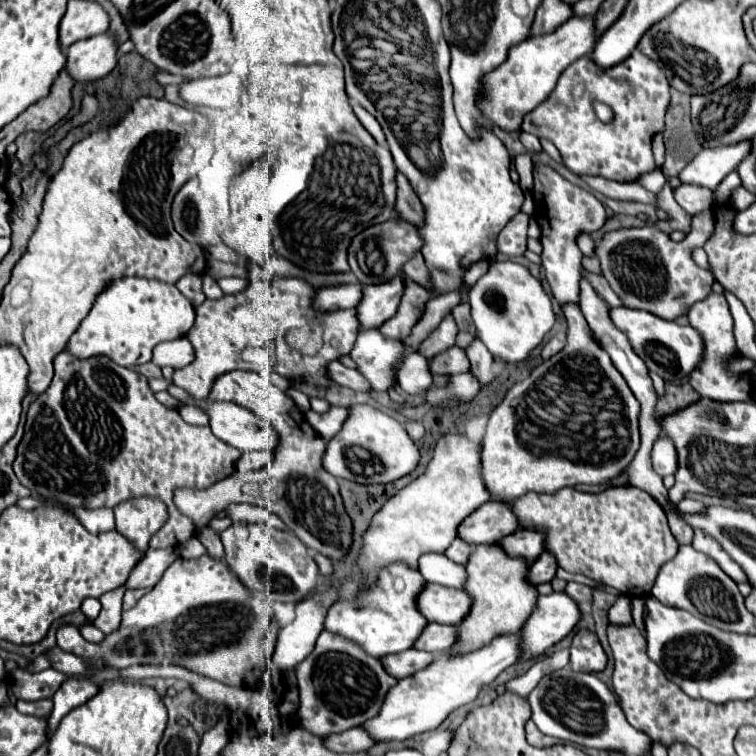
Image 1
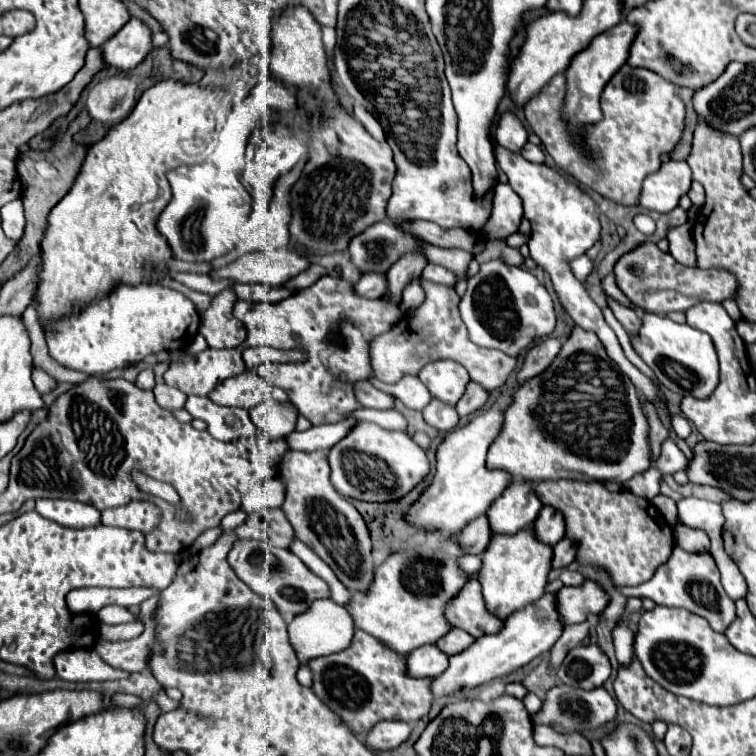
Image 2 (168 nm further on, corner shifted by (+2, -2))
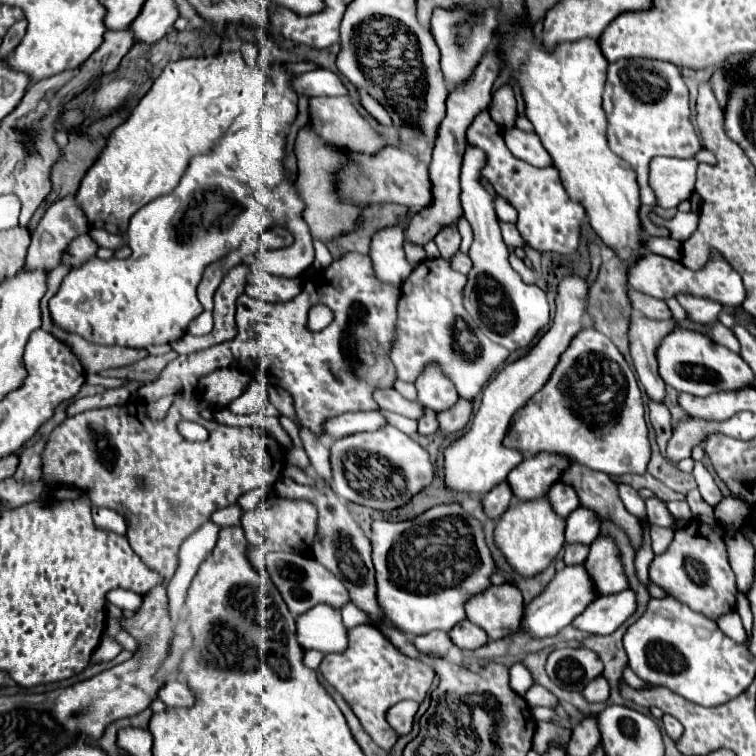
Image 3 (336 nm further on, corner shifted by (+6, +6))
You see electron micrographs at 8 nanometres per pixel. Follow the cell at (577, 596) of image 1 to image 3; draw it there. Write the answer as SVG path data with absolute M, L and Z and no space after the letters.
M565 544L565 564L573 566L573 564L583 564L585 556L589 554L589 546L587 544Z

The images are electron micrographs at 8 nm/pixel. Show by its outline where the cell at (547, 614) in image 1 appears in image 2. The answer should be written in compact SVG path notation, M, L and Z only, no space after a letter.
M585 582L577 588L561 588L557 592L557 612L565 626L585 622L587 614L601 614L609 596L595 584Z

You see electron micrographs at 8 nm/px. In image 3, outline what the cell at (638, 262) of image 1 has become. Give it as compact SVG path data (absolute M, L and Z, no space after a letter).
M645 252L629 268L627 278L629 278L629 286L633 286L635 290L639 290L643 294L649 294L649 296L655 296L655 298L661 300L671 298L677 292L689 292L689 294L701 294L701 296L713 298L717 302L723 302L725 306L741 306L745 296L747 296L745 286L741 282L741 276L717 254L711 258L711 262L703 270L693 272L693 270L685 268L681 262L675 262L675 260L669 260L669 258Z

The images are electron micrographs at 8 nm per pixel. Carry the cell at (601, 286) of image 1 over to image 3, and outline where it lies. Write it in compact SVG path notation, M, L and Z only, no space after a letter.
M633 312L629 328L629 348L635 362L639 382L643 384L647 396L653 402L663 402L665 382L657 372L657 348L661 340L679 326L679 320L671 318L667 322L651 320L641 312Z

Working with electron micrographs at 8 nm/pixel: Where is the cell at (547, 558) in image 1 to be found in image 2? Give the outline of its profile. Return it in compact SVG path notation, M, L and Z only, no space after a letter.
M567 538L559 540L559 544L553 546L551 568L567 568L573 560L575 560L575 548L573 548L573 542L569 542Z

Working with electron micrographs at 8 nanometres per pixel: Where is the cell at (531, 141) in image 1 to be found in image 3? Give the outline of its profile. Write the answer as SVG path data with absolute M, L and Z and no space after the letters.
M509 128L505 132L505 142L513 156L525 160L535 168L547 168L551 164L551 156L543 148L539 136L535 132L523 132L519 128Z

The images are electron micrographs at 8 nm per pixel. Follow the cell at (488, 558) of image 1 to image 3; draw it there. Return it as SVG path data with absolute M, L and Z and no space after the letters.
M545 496L541 500L533 500L533 502L517 500L499 518L497 528L495 528L495 544L507 556L509 564L515 570L519 570L521 576L525 576L525 578L535 576L535 574L543 572L553 562L553 558L559 554L559 550L563 548L565 518L557 516L557 512L551 508L551 504Z

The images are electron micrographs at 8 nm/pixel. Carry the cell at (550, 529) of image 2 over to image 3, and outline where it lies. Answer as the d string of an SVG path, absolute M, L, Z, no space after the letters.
M553 484L551 492L549 492L549 502L553 504L553 508L557 508L557 514L567 518L575 508L579 508L577 504L577 492L573 492L573 488L569 488L569 484Z

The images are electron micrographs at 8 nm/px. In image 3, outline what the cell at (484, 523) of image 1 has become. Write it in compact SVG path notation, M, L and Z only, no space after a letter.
M539 452L537 456L529 456L525 458L517 468L513 468L507 476L513 494L517 496L517 500L537 500L541 496L547 494L547 490L559 482L561 472L565 472L565 468L569 468L569 464L573 464L573 460L565 460L565 456L553 456L553 452Z

